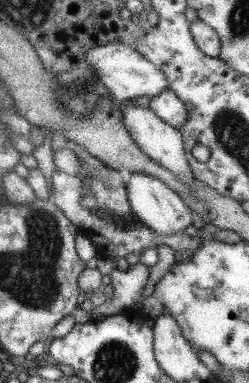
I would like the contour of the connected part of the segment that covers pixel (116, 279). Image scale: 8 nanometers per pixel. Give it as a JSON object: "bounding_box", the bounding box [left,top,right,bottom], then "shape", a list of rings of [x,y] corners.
{"bounding_box":[91,262,149,321],"shape":[[[138,262],[128,265],[127,270],[124,271],[113,269],[108,275],[113,287],[113,295],[102,305],[91,310],[91,321],[94,321],[94,318],[103,318],[119,312],[131,312],[131,307],[141,298],[143,286],[147,284],[149,268]]]}

